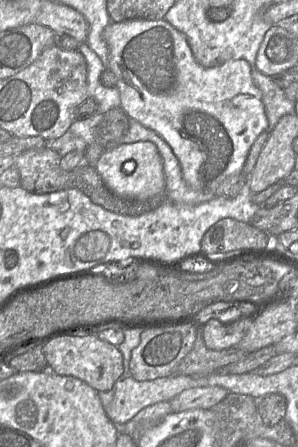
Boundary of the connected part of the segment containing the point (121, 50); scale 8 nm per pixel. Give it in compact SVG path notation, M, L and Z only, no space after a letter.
M164 18L160 20L132 19L111 22L105 27L103 37L109 49L109 69L116 76L116 87L120 93L120 107L129 118L155 131L169 144L179 160L183 179L189 187L198 191L215 191L226 178L241 173L252 144L268 127L261 91L253 81L250 65L246 60L234 59L215 67L203 67L195 60L187 38Z

